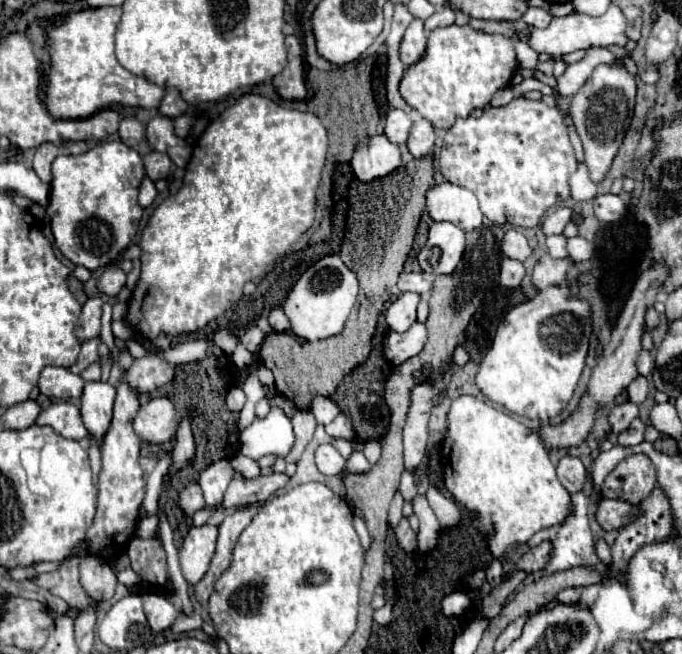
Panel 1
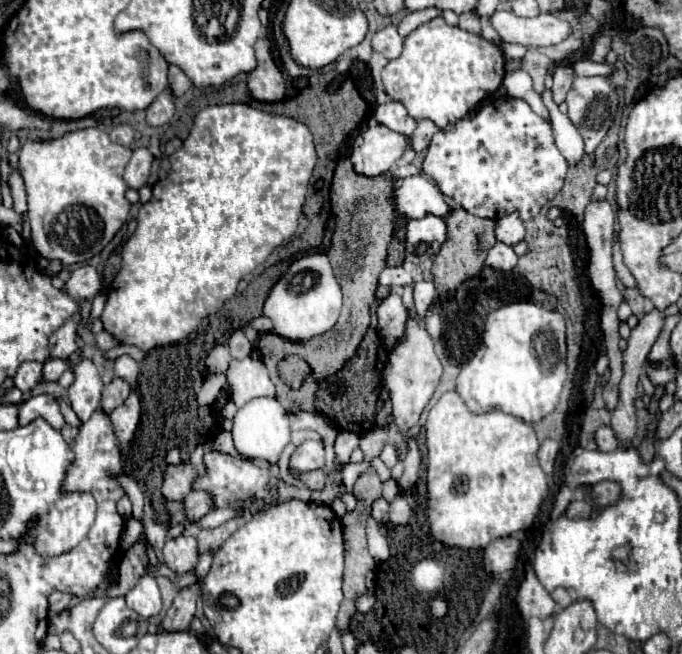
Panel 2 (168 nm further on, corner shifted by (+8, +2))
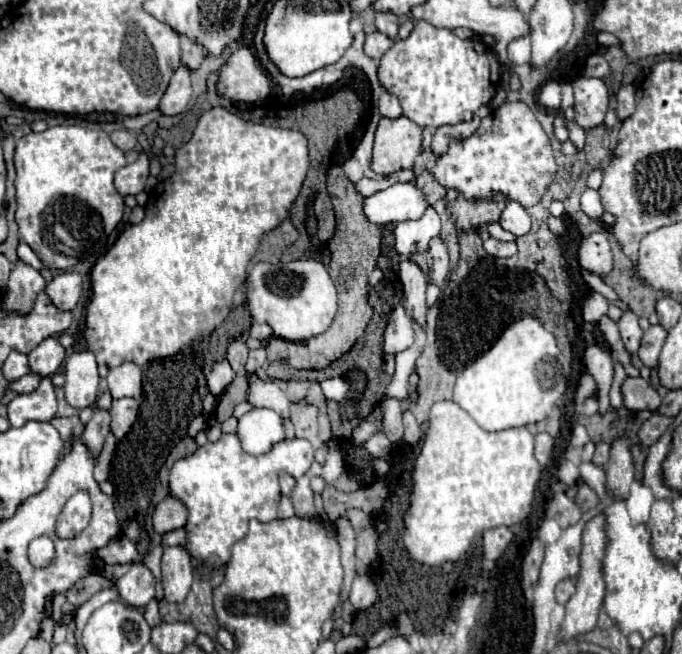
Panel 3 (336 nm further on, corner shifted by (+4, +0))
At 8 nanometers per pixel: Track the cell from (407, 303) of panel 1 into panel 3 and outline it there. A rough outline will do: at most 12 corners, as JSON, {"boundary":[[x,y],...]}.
{"boundary":[[396,306],[384,332],[384,352],[412,346],[410,318]]}

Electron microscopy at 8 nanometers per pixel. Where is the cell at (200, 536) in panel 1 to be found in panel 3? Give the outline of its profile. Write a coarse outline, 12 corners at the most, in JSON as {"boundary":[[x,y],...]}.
{"boundary":[[182,546],[164,548],[162,588],[168,602],[184,602],[192,562]]}

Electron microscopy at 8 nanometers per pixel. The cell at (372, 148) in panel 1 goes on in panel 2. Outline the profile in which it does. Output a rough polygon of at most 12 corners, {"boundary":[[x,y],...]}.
{"boundary":[[374,117],[352,150],[360,176],[386,174],[406,138]]}

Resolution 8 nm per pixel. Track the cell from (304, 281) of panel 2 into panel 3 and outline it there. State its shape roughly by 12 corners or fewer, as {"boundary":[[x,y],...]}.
{"boundary":[[314,258],[256,262],[246,306],[274,336],[328,330],[336,288]]}

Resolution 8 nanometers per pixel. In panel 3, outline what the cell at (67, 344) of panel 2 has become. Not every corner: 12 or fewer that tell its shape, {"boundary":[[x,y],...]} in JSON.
{"boundary":[[46,338],[28,354],[30,374],[56,374],[66,350]]}

